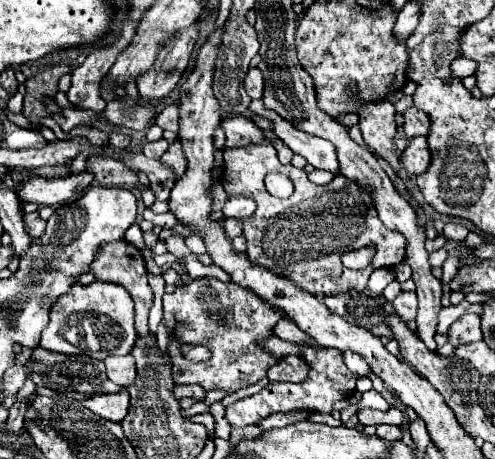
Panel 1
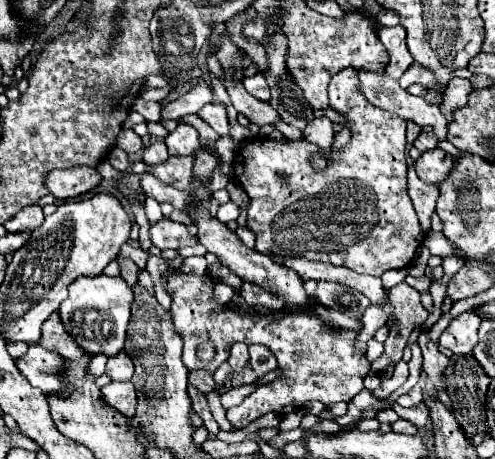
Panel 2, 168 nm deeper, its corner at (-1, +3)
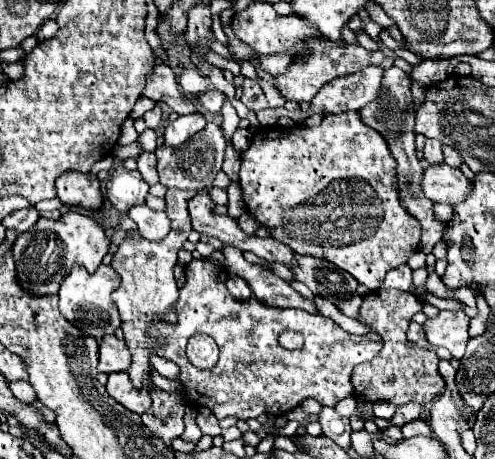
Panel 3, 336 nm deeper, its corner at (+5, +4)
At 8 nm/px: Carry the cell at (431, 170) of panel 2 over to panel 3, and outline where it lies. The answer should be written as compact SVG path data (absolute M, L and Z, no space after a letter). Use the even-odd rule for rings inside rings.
M437 163L429 165L423 171L421 189L431 201L453 205L465 199L465 195L471 191L471 183L461 173L461 169L451 167L447 163Z

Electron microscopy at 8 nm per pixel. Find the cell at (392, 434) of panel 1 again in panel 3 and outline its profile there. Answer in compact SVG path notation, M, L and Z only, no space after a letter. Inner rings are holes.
M417 419L417 421L411 421L411 423L403 425L403 427L401 427L401 433L403 433L403 437L431 435L431 429L429 429L429 425L427 425L423 419Z

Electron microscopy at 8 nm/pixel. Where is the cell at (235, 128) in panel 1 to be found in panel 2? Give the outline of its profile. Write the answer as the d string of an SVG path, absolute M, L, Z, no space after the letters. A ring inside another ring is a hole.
M207 104L197 112L199 118L203 118L215 132L219 132L221 136L229 134L229 120L225 114L225 106L221 104Z

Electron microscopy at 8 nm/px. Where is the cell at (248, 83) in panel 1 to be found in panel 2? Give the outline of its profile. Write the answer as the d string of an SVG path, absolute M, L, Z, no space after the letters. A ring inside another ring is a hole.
M255 74L251 78L243 78L243 86L245 90L257 98L257 100L263 100L263 102L269 102L269 88L267 88L267 80L263 74Z

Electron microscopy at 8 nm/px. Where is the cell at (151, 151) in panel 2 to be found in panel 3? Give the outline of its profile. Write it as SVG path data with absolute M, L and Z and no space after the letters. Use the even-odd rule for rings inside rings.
M143 151L141 155L139 155L139 159L137 159L137 171L143 175L143 179L149 183L149 185L155 185L159 183L159 177L157 177L157 171L155 171L155 163L157 163L157 159L155 159L155 153L147 153L147 151Z

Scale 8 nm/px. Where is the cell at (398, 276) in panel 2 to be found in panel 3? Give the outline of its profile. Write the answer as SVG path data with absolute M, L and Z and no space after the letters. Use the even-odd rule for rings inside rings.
M401 265L397 269L391 269L385 275L385 281L381 285L383 289L399 289L399 291L409 291L411 287L411 267L409 265Z

